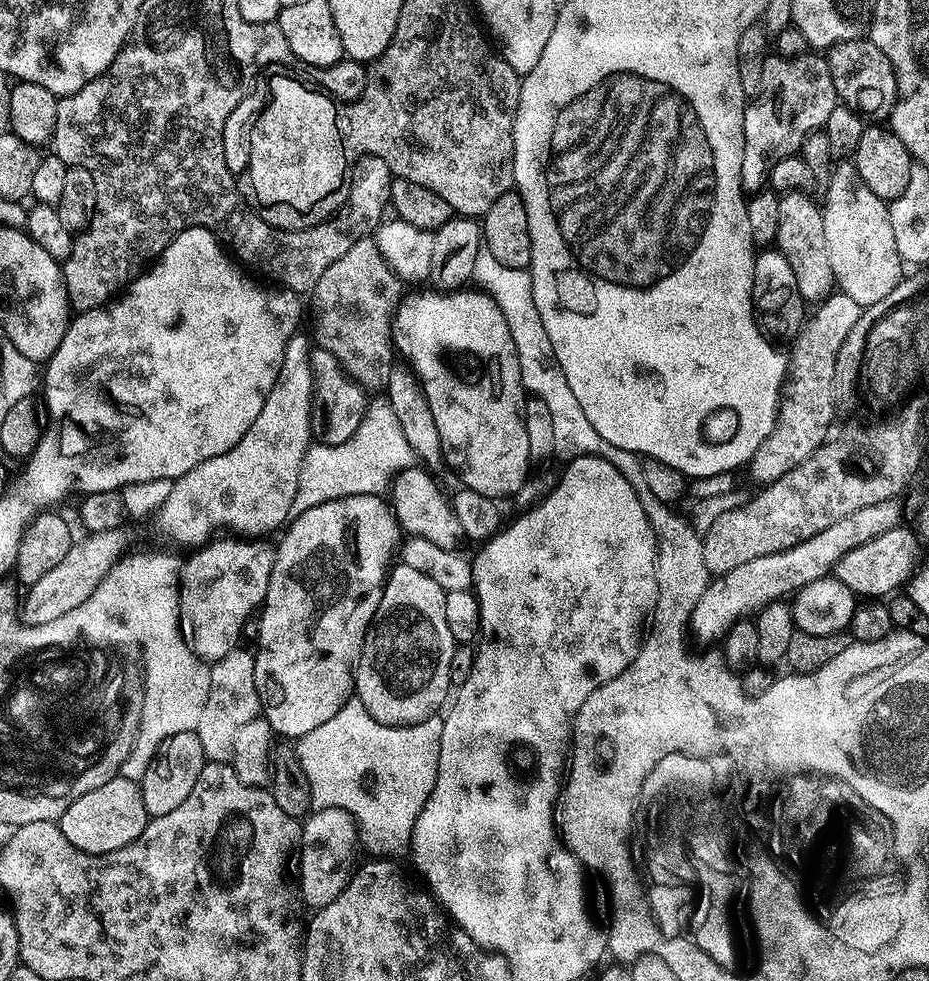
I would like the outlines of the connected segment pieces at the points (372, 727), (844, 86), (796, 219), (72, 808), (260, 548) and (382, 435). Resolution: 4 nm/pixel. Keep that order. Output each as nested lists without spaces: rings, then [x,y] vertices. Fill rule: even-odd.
[[[350,698],[327,722],[322,722],[310,734],[299,737],[294,747],[296,757],[303,760],[306,778],[310,781],[313,809],[342,808],[356,819],[358,840],[384,858],[396,858],[399,852],[407,853],[412,842],[414,822],[426,806],[438,778],[438,758],[442,742],[444,716],[437,714],[420,724],[397,726],[375,720],[358,698]]]
[[[870,38],[847,40],[827,49],[826,59],[830,66],[830,78],[841,105],[855,108],[861,114],[880,111],[891,112],[898,99],[896,94],[896,75],[882,50],[874,46]]]
[[[785,192],[780,196],[775,247],[786,258],[786,262],[790,262],[790,270],[794,270],[794,278],[798,278],[798,294],[802,294],[802,298],[809,305],[815,306],[832,295],[836,288],[836,279],[834,278],[834,270],[830,270],[830,254],[826,254],[824,214],[821,205],[809,193]]]
[[[118,776],[102,782],[98,790],[74,799],[58,823],[62,834],[66,834],[66,838],[78,846],[78,850],[86,850],[97,856],[122,850],[122,846],[134,842],[134,838],[138,838],[148,825],[149,819],[139,783]]]
[[[248,538],[213,539],[195,549],[180,570],[180,611],[183,623],[192,631],[192,651],[205,662],[221,660],[241,643],[244,623],[266,598],[270,574],[276,561],[273,545]]]
[[[387,399],[376,400],[367,405],[362,422],[358,430],[346,442],[341,444],[313,443],[304,454],[298,474],[298,488],[294,494],[292,503],[292,516],[301,516],[306,510],[318,506],[322,502],[341,500],[347,496],[378,496],[389,491],[392,477],[403,468],[411,468],[414,464],[414,453],[410,442],[406,440],[406,434],[402,432],[402,426],[394,414],[391,403]]]

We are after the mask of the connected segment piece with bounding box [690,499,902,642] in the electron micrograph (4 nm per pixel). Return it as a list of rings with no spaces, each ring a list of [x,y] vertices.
[[[899,499],[887,500],[886,502],[874,502],[874,506],[862,506],[862,510],[854,510],[854,514],[846,514],[846,518],[841,518],[838,522],[826,526],[826,530],[821,530],[819,534],[814,534],[814,538],[806,538],[798,542],[798,546],[790,546],[790,550],[782,550],[778,554],[766,554],[762,558],[750,558],[742,562],[742,566],[734,566],[726,574],[715,577],[709,583],[708,589],[698,598],[698,602],[692,607],[690,617],[690,632],[700,640],[723,641],[724,635],[729,632],[739,620],[751,617],[753,614],[765,608],[767,604],[773,604],[776,600],[784,600],[791,597],[799,588],[806,586],[810,582],[818,582],[824,579],[835,569],[836,564],[850,550],[858,550],[862,542],[870,542],[870,538],[878,538],[878,534],[886,534],[886,530],[894,530],[901,527]]]

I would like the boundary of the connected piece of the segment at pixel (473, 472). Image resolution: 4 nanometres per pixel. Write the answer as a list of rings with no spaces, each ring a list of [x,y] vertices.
[[[428,290],[428,293],[416,292],[413,296],[405,295],[401,299],[394,317],[394,340],[400,344],[412,358],[412,366],[416,370],[415,379],[424,390],[424,397],[428,403],[428,412],[434,414],[434,422],[438,426],[440,439],[440,455],[443,463],[449,464],[460,475],[459,483],[470,490],[478,490],[478,494],[486,494],[493,498],[512,496],[524,484],[530,467],[530,446],[526,439],[526,422],[524,421],[524,405],[526,403],[526,389],[520,377],[518,354],[514,346],[514,338],[510,338],[510,326],[506,326],[506,318],[502,318],[502,310],[498,310],[492,297],[483,290],[457,290],[455,292],[441,292]]]

